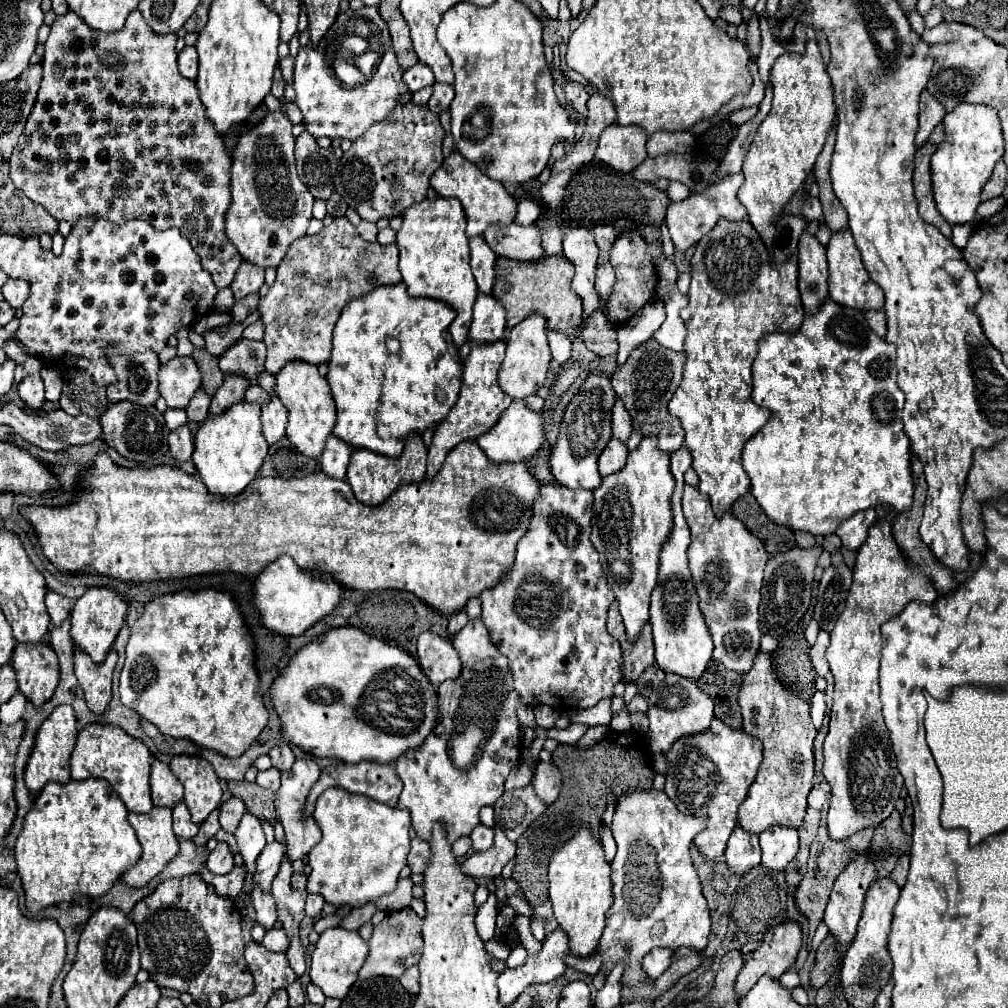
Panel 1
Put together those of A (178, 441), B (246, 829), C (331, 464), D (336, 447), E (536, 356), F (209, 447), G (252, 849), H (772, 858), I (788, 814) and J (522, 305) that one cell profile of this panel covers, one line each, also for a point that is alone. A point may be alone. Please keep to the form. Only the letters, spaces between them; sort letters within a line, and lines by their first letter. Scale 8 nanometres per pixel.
A
B G
C D
E
F
H
I
J

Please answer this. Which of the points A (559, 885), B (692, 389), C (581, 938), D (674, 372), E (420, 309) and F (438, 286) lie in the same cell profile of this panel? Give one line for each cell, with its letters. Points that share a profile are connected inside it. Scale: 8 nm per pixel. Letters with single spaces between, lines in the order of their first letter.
A C
B
D
E
F

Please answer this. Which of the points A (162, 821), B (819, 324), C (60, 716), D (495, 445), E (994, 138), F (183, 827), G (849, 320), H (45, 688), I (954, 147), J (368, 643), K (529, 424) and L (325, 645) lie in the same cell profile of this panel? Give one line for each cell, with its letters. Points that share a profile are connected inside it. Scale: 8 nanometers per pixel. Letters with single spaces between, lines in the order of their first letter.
A
B G
C
D K
E I
F
H
J L

